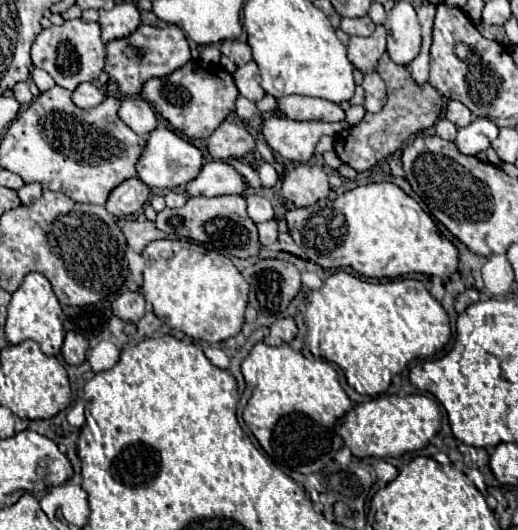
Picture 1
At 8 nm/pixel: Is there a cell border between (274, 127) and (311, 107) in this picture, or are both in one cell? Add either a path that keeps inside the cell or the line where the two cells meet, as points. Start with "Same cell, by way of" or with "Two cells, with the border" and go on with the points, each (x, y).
Two cells, with the border (285, 117), (291, 118), (291, 120), (300, 121), (323, 121), (330, 123), (345, 121)

